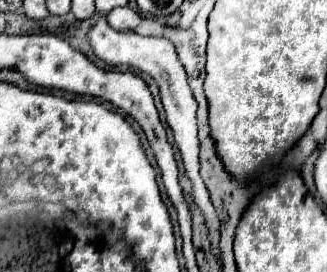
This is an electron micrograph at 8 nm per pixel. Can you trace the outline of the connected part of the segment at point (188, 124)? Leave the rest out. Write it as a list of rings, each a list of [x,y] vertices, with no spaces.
[[[101,16],[95,26],[89,30],[89,44],[91,50],[95,52],[95,56],[99,60],[103,60],[105,64],[111,66],[127,66],[131,70],[139,70],[149,74],[151,78],[155,78],[155,82],[159,84],[161,90],[161,102],[165,108],[165,116],[167,116],[167,124],[173,130],[175,142],[181,150],[185,168],[187,168],[187,176],[193,182],[193,196],[197,206],[201,208],[207,226],[209,226],[209,238],[211,238],[211,246],[213,252],[219,256],[219,222],[213,210],[213,204],[209,202],[209,192],[205,190],[205,184],[201,182],[199,176],[199,162],[197,162],[197,150],[199,150],[199,140],[197,140],[197,122],[195,122],[195,112],[197,112],[197,102],[193,98],[193,92],[189,90],[187,78],[185,78],[185,70],[181,66],[181,62],[177,62],[177,52],[175,46],[165,40],[165,38],[151,38],[151,36],[139,36],[135,32],[119,32],[115,28],[109,26],[107,18]]]

